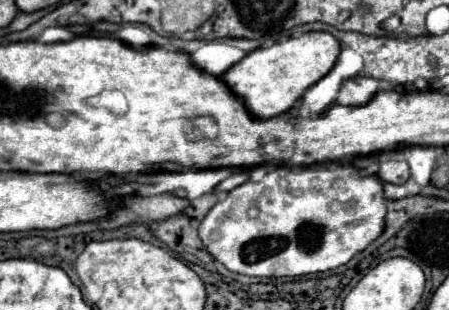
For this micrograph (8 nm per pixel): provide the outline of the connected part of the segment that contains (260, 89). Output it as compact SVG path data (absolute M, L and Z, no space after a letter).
M311 31L299 37L289 37L283 43L275 43L271 47L261 47L247 53L239 63L235 63L221 79L227 83L231 93L243 101L251 117L255 119L271 119L277 117L297 99L301 99L301 91L309 87L309 83L317 83L321 75L327 75L337 61L337 51L341 49L339 41L325 31Z

